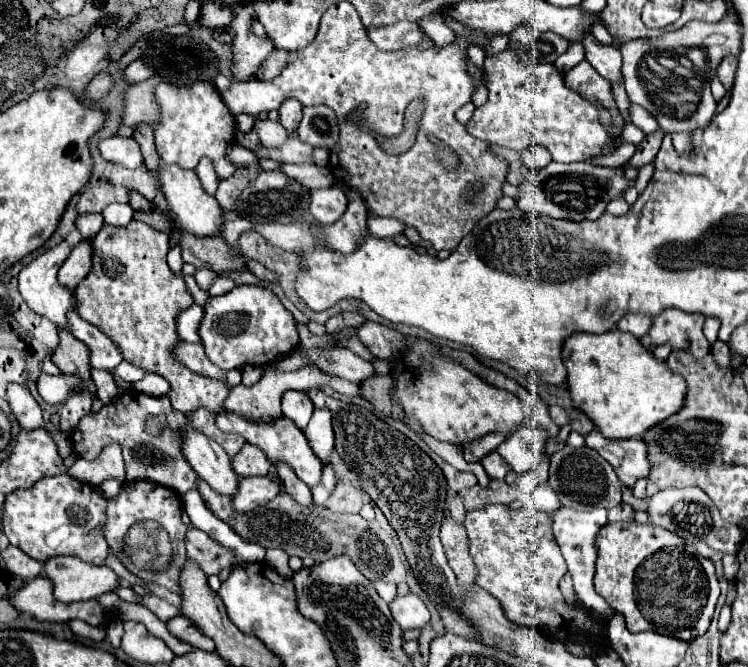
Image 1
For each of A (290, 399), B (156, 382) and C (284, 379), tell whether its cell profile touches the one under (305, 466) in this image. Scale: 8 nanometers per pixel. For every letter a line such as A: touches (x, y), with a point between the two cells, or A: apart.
A: touches (293, 421)
B: apart
C: touches (252, 419)

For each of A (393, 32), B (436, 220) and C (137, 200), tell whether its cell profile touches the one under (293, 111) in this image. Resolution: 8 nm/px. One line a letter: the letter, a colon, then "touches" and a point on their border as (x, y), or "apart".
A: apart
B: touches (289, 98)
C: apart

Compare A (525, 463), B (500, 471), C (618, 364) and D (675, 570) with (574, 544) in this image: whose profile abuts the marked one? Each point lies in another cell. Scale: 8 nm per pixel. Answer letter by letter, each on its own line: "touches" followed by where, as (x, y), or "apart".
A: apart
B: apart
C: apart
D: touches (595, 547)

